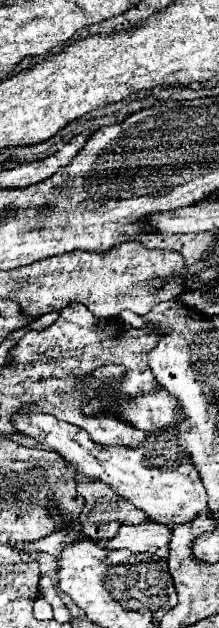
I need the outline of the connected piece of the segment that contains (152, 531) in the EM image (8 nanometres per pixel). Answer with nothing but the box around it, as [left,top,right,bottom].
[103,521,171,557]

